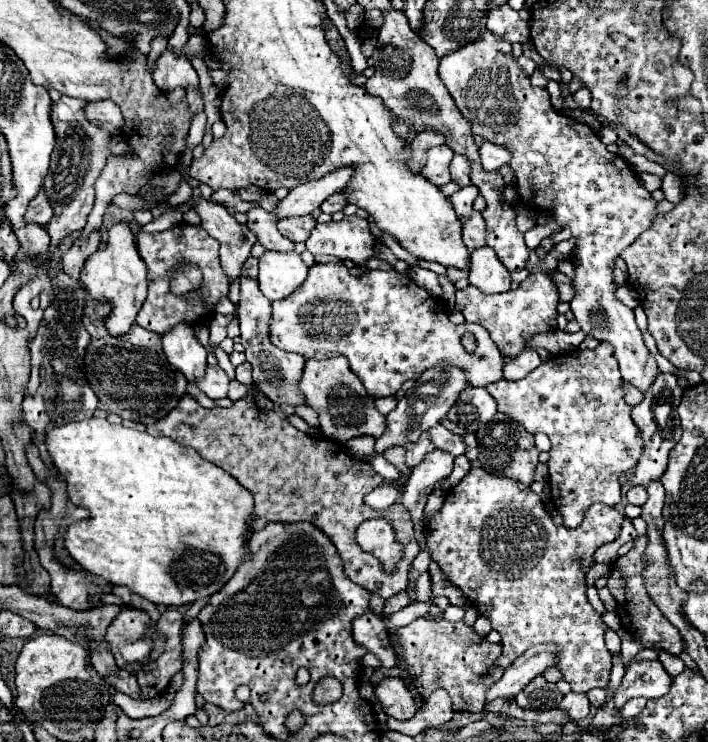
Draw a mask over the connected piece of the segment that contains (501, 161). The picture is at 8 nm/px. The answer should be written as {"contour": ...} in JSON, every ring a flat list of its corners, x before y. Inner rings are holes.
{"contour":[[488,144,480,148,480,164,486,172,496,172,500,166,504,166,510,160,510,152,500,148,498,144]]}

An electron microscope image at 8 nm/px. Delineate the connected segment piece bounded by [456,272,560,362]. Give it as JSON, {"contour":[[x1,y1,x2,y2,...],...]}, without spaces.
{"contour":[[530,274,518,290,508,290,504,294,494,294,486,296,474,286,466,286,464,290,456,290,456,310,464,314,466,322,474,322,484,326,490,332,490,338,498,346,502,360,514,360,516,358,516,348,524,350,528,344,528,338,550,332,556,328,556,306,558,306,558,288,552,282,548,274]]}

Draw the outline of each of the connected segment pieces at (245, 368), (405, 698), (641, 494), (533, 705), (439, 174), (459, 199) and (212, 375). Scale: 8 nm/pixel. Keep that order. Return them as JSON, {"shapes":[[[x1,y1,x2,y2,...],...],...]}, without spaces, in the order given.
{"shapes":[[[244,362,244,364,240,364,238,368,236,368,236,380,240,382,240,384,254,384,254,380,252,380,252,368,250,368,250,364,248,362]],[[382,678,374,686,374,694,382,704,382,710,392,718,408,720,416,712,416,702,400,678]],[[634,486,626,492,626,498,628,498,628,504,636,504,636,506,642,506,646,502,646,488,642,486]],[[536,676,516,696,516,704,520,708,528,708,528,710,550,710,550,708,558,708,560,700,562,700,562,694,558,692,556,684,546,682,544,676]],[[442,144,442,146,436,146,436,148,430,148,428,152,428,158,426,158,426,164,422,168,422,174,436,186,442,186,442,184,448,184,450,182,450,172,448,172,448,166,454,158,454,152,450,146]],[[464,186,462,190,458,190,456,194,450,196,450,202,456,210,458,216,468,216,468,212,472,212,472,202,478,196,478,188,476,186]],[[208,366,206,376,200,382,200,390,212,400,220,400,220,398,228,396,228,384,230,384,230,380,220,366]]]}

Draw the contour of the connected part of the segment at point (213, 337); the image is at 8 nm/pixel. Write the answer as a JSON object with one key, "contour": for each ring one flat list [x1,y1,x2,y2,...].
{"contour":[[234,311,232,314,223,315,216,313,209,325,210,331,210,344,212,346,219,345,223,341,225,336,225,327,231,322,231,320,237,315]]}

